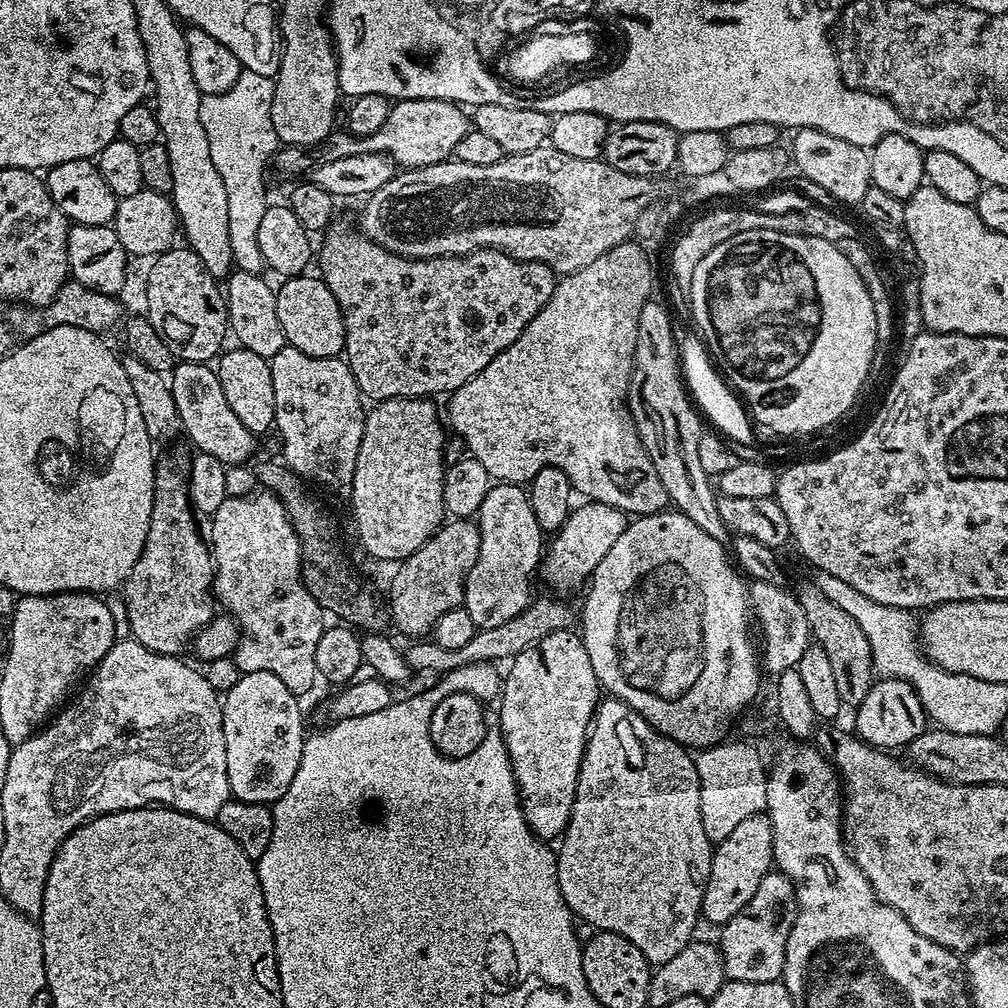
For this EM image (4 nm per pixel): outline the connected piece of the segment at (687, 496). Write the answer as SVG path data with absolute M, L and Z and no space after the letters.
M656 298L642 306L642 314L638 314L638 342L636 343L636 362L632 365L632 381L628 387L628 409L636 423L638 434L650 454L650 462L654 462L654 470L658 470L658 478L662 478L662 486L666 486L666 494L674 505L675 511L681 512L694 526L698 526L714 542L725 546L731 545L734 534L729 531L726 522L722 522L722 514L718 514L718 492L713 481L702 470L698 459L698 438L702 431L702 416L694 403L682 375L680 353L675 344L674 320L664 304L659 304Z

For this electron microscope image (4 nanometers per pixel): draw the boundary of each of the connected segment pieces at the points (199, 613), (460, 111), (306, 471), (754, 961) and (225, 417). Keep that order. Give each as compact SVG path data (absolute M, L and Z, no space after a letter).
M168 452L157 459L154 510L150 530L146 530L146 546L122 585L131 639L163 656L180 656L197 630L209 624L214 615L214 565L209 545L196 529L198 516L188 497L189 463L189 453L184 452Z
M398 100L392 104L384 125L370 136L353 136L347 130L336 130L336 140L332 140L331 145L332 156L346 158L363 152L383 152L401 169L425 168L449 159L469 127L465 109L453 101Z
M291 346L278 350L270 363L276 407L274 428L280 431L283 463L305 482L351 489L358 446L362 446L366 404L347 363L340 358L310 358L310 354Z
M779 870L762 878L758 894L730 922L719 929L718 947L724 959L724 975L738 982L774 982L784 974L786 946L796 921L796 888L792 880Z
M189 360L177 363L170 373L170 383L179 427L188 435L193 449L202 454L214 454L214 458L225 466L247 465L256 448L257 437L246 430L246 426L242 426L242 421L234 415L234 410L230 410L215 367Z

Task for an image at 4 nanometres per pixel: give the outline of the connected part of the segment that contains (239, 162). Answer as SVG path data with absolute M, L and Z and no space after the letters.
M244 70L230 90L222 90L222 94L201 95L198 106L202 126L206 126L206 139L210 141L210 158L226 186L232 262L239 271L250 274L261 274L266 268L262 250L258 250L258 225L270 203L270 197L264 193L264 167L270 164L278 151L270 114L275 85L271 76Z

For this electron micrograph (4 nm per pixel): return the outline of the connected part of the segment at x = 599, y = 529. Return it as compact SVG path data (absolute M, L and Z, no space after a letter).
M580 502L568 513L566 522L547 541L538 569L539 579L549 584L556 594L579 593L592 578L592 572L606 558L606 550L618 542L622 530L629 526L629 517L614 506L602 502Z

